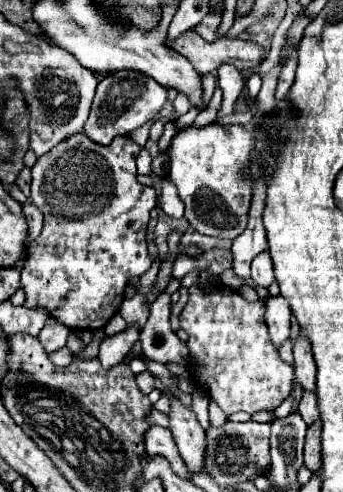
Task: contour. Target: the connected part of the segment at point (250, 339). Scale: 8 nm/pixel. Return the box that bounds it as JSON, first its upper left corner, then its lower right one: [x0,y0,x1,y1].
[183,283,295,415]

